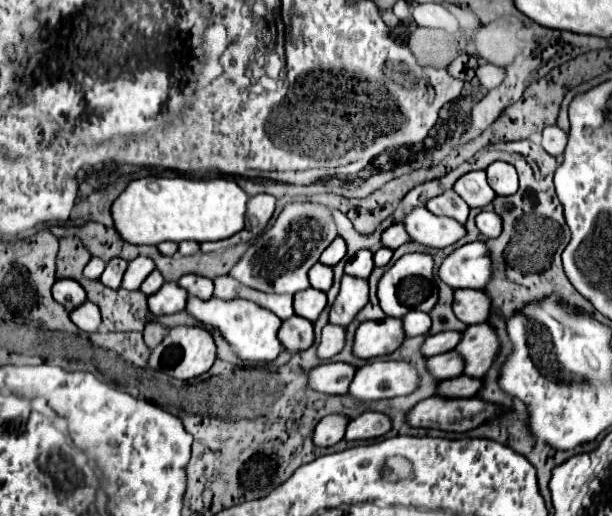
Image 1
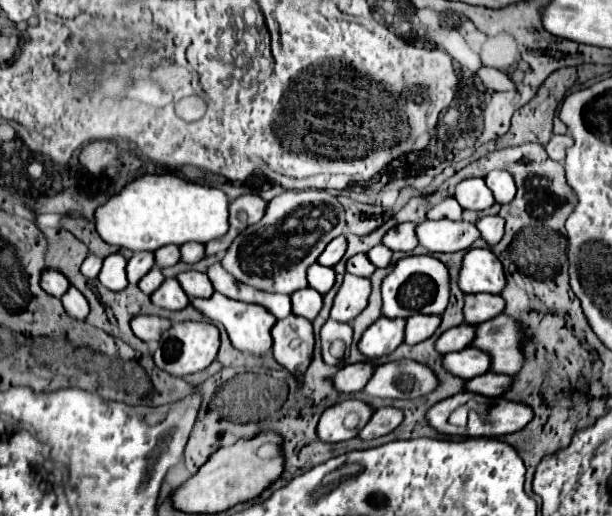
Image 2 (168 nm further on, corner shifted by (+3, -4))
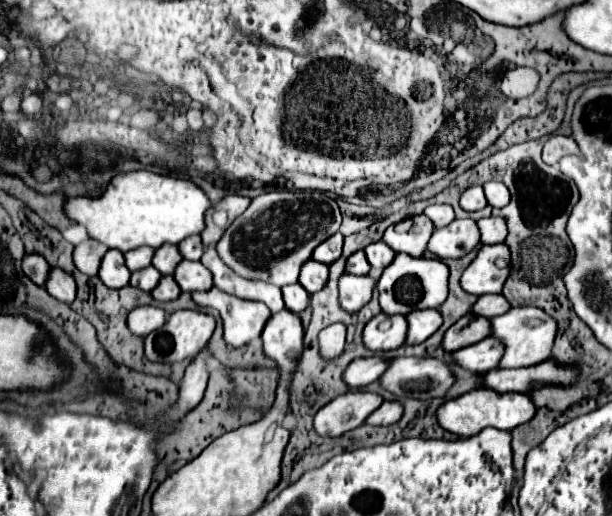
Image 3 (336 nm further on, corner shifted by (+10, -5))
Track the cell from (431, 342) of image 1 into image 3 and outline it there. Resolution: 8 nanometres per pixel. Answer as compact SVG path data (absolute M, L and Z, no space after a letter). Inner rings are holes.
M474 314L462 316L454 326L450 326L442 338L442 348L446 352L456 352L470 344L476 344L490 336L490 320Z

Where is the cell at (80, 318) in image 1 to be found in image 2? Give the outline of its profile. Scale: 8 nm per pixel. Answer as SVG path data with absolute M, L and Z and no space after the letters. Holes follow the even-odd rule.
M69 287L67 289L67 293L61 297L61 303L63 303L63 307L65 307L65 311L71 315L71 317L75 317L75 319L79 319L79 321L85 321L85 317L87 317L87 313L89 313L89 303L87 303L87 299L81 295L81 291L77 289L77 287Z

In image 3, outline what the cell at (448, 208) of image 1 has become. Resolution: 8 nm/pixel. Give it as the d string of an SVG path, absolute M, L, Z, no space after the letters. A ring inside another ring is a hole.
M434 204L434 206L428 206L424 210L424 214L432 220L432 224L438 228L438 226L446 226L454 220L454 210L452 206L448 204Z

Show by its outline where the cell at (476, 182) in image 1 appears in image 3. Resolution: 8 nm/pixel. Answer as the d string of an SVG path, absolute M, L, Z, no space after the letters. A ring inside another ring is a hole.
M470 186L462 192L460 196L460 206L468 212L474 212L474 210L482 210L486 206L486 198L484 198L484 190L482 186Z

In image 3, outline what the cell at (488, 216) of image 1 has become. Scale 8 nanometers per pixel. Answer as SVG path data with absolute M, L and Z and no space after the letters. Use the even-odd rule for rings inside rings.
M482 218L478 220L482 234L482 244L500 244L506 238L506 222L502 218Z

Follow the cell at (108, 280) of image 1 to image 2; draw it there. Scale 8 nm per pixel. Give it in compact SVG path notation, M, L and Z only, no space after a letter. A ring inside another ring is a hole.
M113 253L109 255L105 261L103 261L103 269L99 273L99 281L111 289L111 291L121 291L129 285L127 281L127 275L125 275L125 265L127 265L127 259L119 253Z

